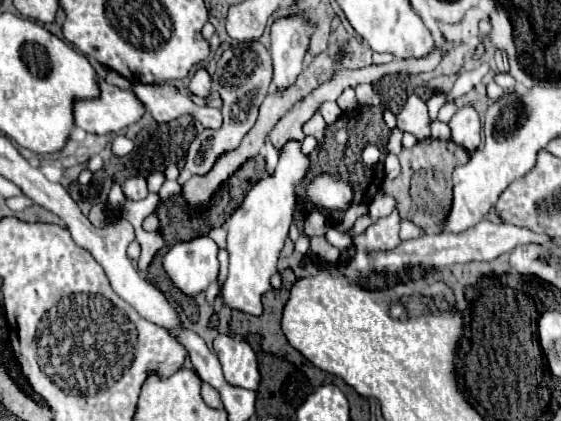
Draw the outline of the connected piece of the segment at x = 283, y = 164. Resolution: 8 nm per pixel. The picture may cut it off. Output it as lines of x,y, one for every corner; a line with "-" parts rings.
291,141
279,155
279,165
273,177
263,177
247,193
243,205
227,221
227,253
229,273
221,287
221,303
229,309
261,315
261,297
269,291
269,279
277,273
277,259
283,249
285,237
289,235
295,203
295,187
301,183
309,169
309,157
301,153
301,143

